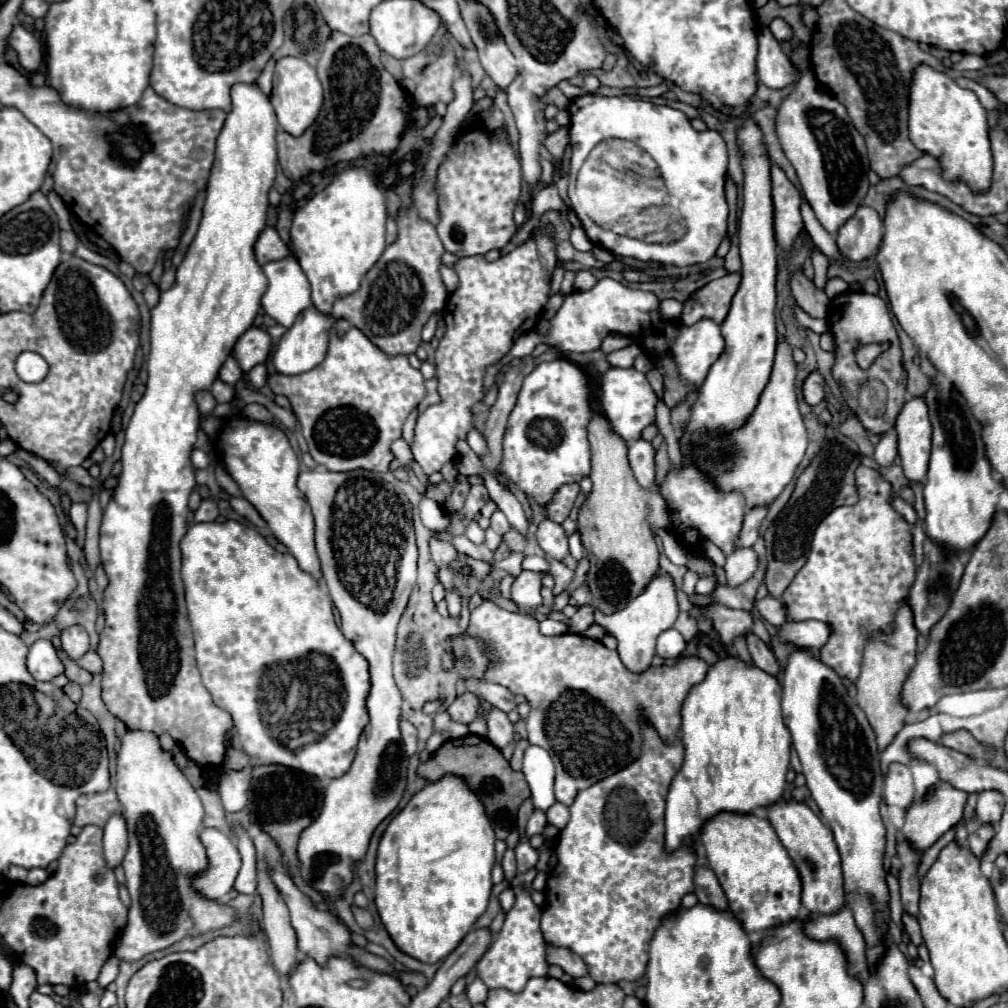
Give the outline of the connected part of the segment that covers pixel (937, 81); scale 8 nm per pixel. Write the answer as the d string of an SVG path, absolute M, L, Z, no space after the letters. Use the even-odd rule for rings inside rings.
M925 64L917 66L915 78L913 78L913 84L911 84L909 138L921 152L933 156L939 162L945 180L965 182L977 194L989 190L991 176L993 176L993 156L991 156L991 146L989 146L989 124L987 124L985 108L979 104L975 92L957 86L957 82L953 78L949 78L947 74L937 72L937 70L933 70L931 66L925 66Z

